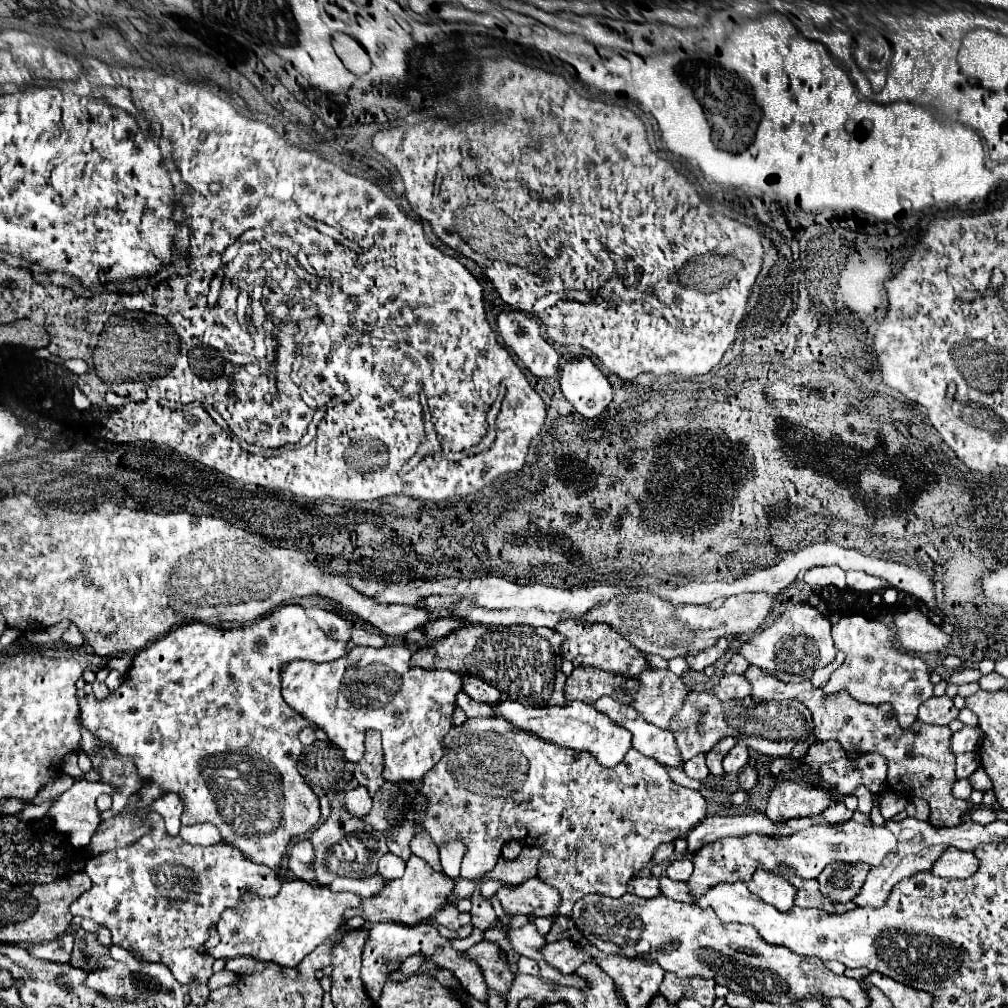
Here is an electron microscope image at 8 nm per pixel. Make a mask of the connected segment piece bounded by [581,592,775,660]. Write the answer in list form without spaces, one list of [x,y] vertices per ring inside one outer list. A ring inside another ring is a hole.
[[[631,594],[613,598],[603,606],[595,606],[585,616],[587,622],[605,622],[621,632],[633,646],[645,654],[657,654],[665,660],[677,656],[695,656],[711,648],[719,638],[729,638],[745,632],[755,632],[763,626],[765,618],[775,610],[775,596],[769,594],[739,594],[729,598],[721,608],[709,606],[675,606],[653,594]]]

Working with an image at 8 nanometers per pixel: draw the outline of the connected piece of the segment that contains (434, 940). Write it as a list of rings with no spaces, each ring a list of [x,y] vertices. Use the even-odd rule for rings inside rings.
[[[385,922],[385,924],[373,924],[367,936],[367,942],[363,946],[363,972],[361,972],[361,980],[363,986],[367,990],[367,994],[373,998],[373,1002],[377,1004],[377,998],[381,996],[381,978],[377,978],[377,970],[379,972],[387,972],[387,966],[397,968],[405,958],[409,958],[411,954],[423,954],[427,956],[431,962],[435,962],[439,968],[447,968],[455,974],[455,978],[459,980],[459,984],[463,986],[463,990],[477,1002],[487,1004],[487,984],[483,980],[483,972],[479,970],[479,964],[471,958],[467,958],[463,952],[455,950],[451,946],[451,942],[447,938],[443,938],[437,928],[433,924],[415,924],[415,926],[403,926],[403,924],[395,924],[395,922]]]

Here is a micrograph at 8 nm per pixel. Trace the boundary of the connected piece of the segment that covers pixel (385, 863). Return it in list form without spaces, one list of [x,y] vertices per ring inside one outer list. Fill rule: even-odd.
[[[387,852],[385,856],[381,856],[377,872],[379,872],[383,878],[389,878],[389,880],[391,880],[391,878],[399,878],[399,876],[403,876],[403,872],[405,872],[405,862],[403,862],[399,856]]]

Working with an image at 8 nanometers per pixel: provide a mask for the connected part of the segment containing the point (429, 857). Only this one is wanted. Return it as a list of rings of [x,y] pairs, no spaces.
[[[419,832],[419,834],[413,836],[413,840],[411,840],[411,852],[417,854],[419,858],[423,858],[425,862],[429,862],[435,870],[441,870],[439,850],[437,850],[435,842],[431,840],[431,836],[427,832]]]

